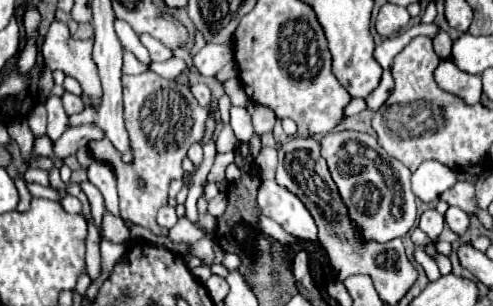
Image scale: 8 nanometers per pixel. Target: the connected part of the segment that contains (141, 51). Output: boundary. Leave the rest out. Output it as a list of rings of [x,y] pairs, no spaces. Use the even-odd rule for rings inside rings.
[[[115,18],[115,32],[117,32],[117,38],[119,38],[119,42],[121,42],[121,46],[123,46],[125,50],[133,52],[133,54],[135,54],[141,62],[145,62],[145,64],[151,62],[147,50],[141,46],[137,34],[131,30],[131,26],[127,26],[127,22]]]

